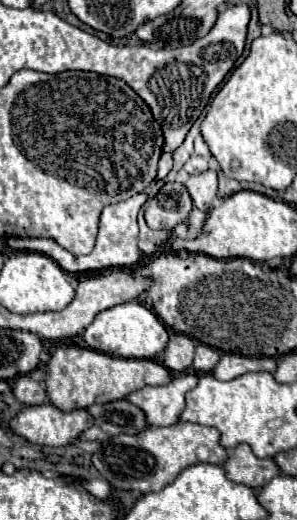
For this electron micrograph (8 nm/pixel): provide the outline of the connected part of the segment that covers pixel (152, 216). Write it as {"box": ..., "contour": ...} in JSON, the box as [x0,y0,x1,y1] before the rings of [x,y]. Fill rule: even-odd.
{"box":[145,182,193,230],"contour":[[[167,182],[159,194],[145,204],[145,220],[153,230],[173,230],[189,218],[193,210],[187,188],[179,182]]]}

